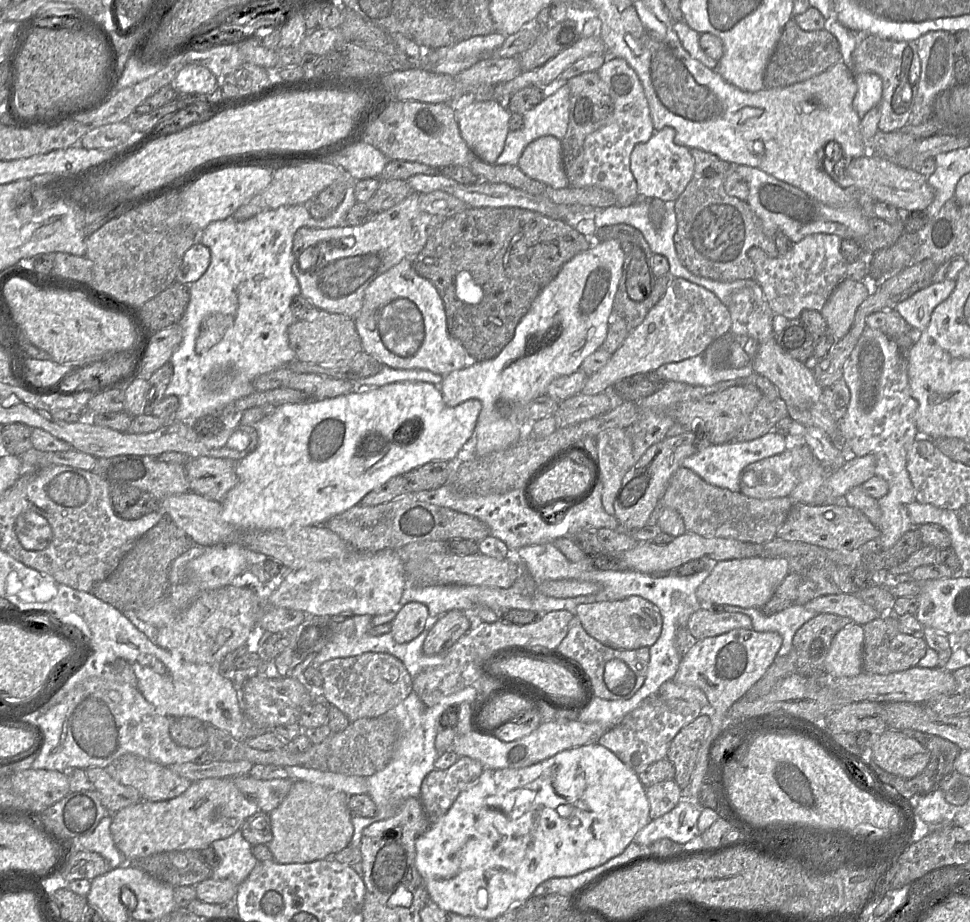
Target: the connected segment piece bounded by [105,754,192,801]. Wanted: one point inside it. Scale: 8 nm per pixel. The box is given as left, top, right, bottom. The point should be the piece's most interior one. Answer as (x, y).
(155, 782)

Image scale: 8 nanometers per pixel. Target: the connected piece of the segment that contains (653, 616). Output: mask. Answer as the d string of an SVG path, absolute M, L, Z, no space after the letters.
M640 596L582 603L576 608L576 616L590 636L606 646L622 650L652 646L659 638L663 625L659 608Z

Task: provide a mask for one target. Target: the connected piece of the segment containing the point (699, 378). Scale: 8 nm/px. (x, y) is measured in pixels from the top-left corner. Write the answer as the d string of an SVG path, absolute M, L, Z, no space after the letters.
M702 355L664 364L656 372L666 381L704 387L725 381L747 382L751 380L752 382L753 374L755 374L750 364L743 368L710 368Z

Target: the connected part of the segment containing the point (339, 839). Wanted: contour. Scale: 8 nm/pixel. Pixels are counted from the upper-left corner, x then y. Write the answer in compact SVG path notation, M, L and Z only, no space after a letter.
M294 781L289 793L270 815L272 840L267 844L274 861L280 864L308 863L327 859L350 845L354 827L348 809L348 795L342 791L326 788L304 781Z

